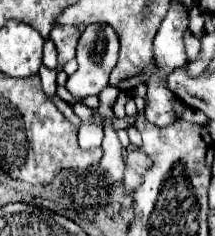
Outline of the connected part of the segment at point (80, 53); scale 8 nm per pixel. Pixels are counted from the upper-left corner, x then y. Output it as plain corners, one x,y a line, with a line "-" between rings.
88,24
80,36
78,50
76,50
78,70
68,78
66,88
78,98
100,94
102,88
108,86
108,76
118,60
118,50
120,50
120,44
118,44
118,36
114,28
110,28
108,24

